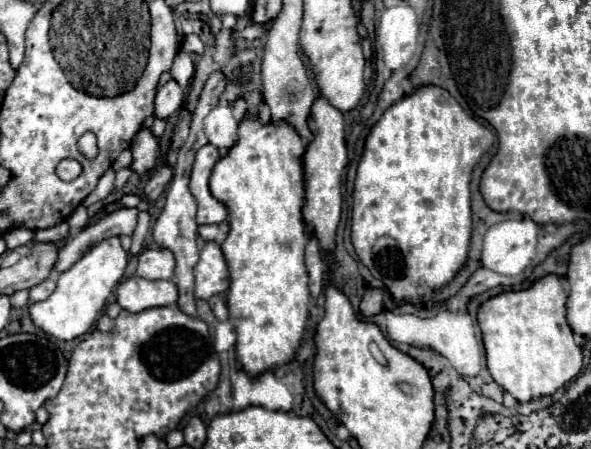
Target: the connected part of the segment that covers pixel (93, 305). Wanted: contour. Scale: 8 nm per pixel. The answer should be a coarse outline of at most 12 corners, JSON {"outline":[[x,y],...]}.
{"outline":[[104,239],[28,307],[60,341],[86,335],[128,265]]}

